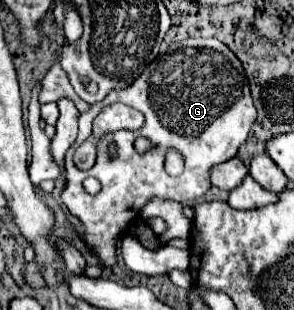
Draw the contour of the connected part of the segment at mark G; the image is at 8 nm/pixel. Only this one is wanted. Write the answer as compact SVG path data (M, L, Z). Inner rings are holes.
M188 38L184 42L174 42L166 48L166 52L162 52L144 72L140 78L134 80L132 86L128 86L126 90L116 90L110 92L102 102L94 104L88 112L80 114L80 132L76 138L76 144L72 148L68 148L66 156L64 156L64 168L66 168L66 188L62 192L62 204L70 210L70 214L74 214L76 218L82 220L84 230L86 230L86 242L90 246L94 246L94 254L100 258L100 264L110 268L116 260L116 250L114 250L114 240L118 236L122 236L122 232L128 228L128 224L132 224L136 218L140 218L140 208L152 198L152 196L160 196L160 198L170 198L176 200L180 204L186 204L194 198L200 198L208 192L210 184L210 168L214 164L226 162L232 156L236 156L240 144L248 138L252 124L256 122L256 108L254 108L254 100L250 94L250 84L246 78L246 72L240 64L240 60L236 58L236 54L224 46L220 40L216 38ZM114 102L122 102L130 108L140 110L146 116L146 124L142 130L138 132L116 132L116 134L108 134L102 138L102 142L98 144L98 160L94 164L94 168L90 168L88 172L80 172L74 162L72 162L72 154L76 150L76 146L80 146L90 134L92 134L92 124L96 116L102 112L102 108L114 104ZM136 138L148 138L154 148L150 148L144 154L138 154L134 148L134 140ZM114 144L116 148L116 156L110 156L110 146ZM166 148L178 148L186 160L186 168L180 176L172 178L166 174L164 170L164 154ZM94 176L102 188L98 194L88 194L82 186L82 180Z

